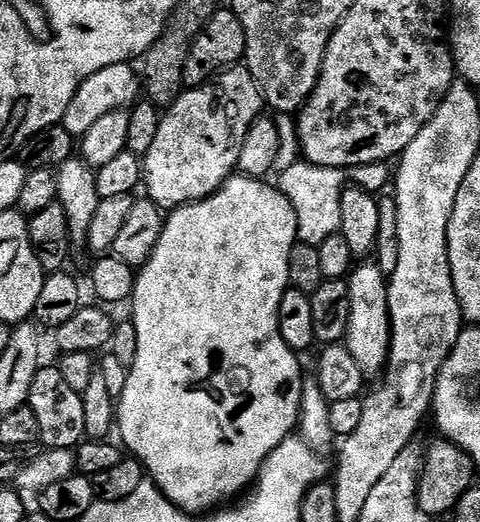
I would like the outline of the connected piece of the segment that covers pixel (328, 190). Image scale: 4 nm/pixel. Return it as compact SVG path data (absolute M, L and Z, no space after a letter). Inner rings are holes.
M300 160L280 171L277 177L277 188L293 204L293 210L297 214L298 241L318 247L329 236L340 233L341 196L347 184L344 171Z

